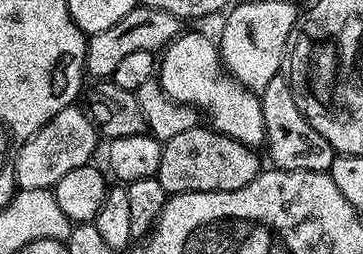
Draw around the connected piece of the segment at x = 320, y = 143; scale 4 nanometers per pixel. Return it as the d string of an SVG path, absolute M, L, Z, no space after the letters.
M287 74L276 75L274 81L270 81L270 85L259 92L259 97L266 148L268 147L268 155L272 158L271 166L277 171L331 172L332 163L337 157L336 151L330 141L326 141L326 137L322 137L322 133L318 133L318 129L314 129L314 125L306 121L302 109L298 109L298 101L290 89Z

